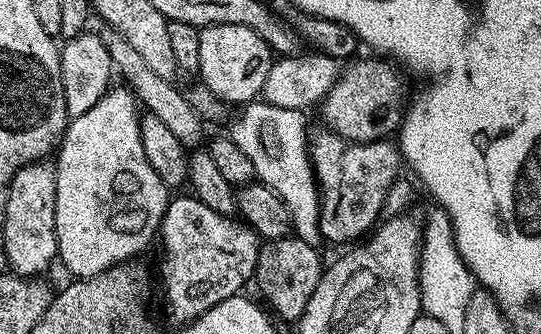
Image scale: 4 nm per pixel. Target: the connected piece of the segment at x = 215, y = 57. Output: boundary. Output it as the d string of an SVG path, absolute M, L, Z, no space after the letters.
M219 23L213 27L203 28L200 32L198 79L203 86L210 89L225 104L240 103L247 105L261 94L263 86L274 62L272 48L254 33L242 25Z

